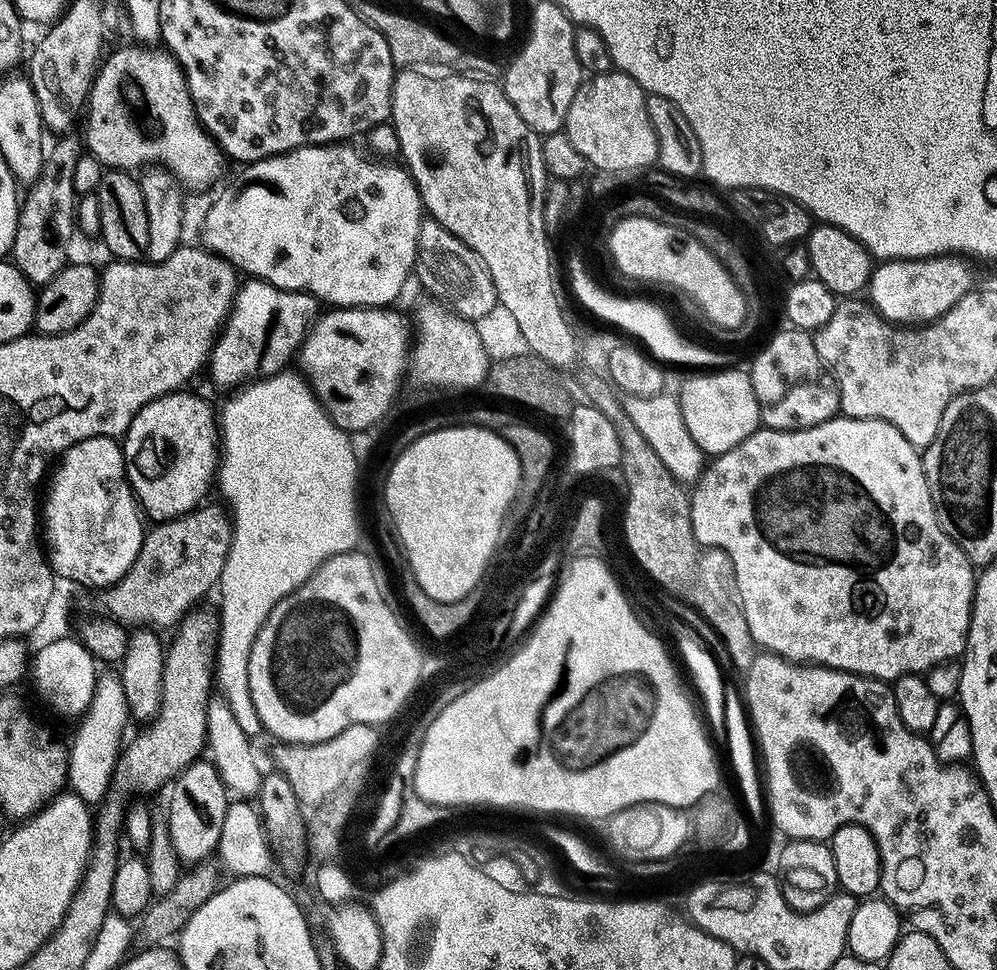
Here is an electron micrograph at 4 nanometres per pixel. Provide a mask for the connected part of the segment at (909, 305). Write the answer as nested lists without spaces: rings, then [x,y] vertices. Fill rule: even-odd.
[[[959,254],[923,256],[921,260],[886,260],[873,267],[866,296],[877,314],[891,324],[928,324],[973,291],[972,268],[968,264],[971,263]]]

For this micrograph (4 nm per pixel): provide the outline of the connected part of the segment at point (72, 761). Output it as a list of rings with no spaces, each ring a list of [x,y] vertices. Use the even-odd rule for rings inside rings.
[[[101,675],[87,712],[79,717],[76,737],[68,748],[68,784],[75,795],[80,796],[90,806],[96,806],[105,799],[106,789],[112,783],[112,772],[122,751],[120,735],[130,724],[126,694],[115,675]]]

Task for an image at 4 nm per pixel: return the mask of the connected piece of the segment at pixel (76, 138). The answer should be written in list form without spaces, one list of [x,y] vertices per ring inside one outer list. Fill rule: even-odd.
[[[68,132],[61,135],[52,148],[45,153],[43,170],[39,179],[27,189],[21,210],[19,222],[16,224],[15,241],[12,243],[11,257],[29,281],[36,286],[43,286],[52,280],[54,274],[61,271],[67,263],[68,246],[72,232],[75,231],[75,202],[78,198],[73,187],[74,168],[84,150],[83,135],[76,132]]]

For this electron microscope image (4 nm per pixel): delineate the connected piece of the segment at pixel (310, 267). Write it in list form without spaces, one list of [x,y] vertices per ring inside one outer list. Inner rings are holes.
[[[337,142],[335,144],[311,144],[305,148],[296,148],[292,152],[282,152],[278,156],[271,156],[265,160],[259,160],[247,165],[244,173],[213,202],[204,216],[204,229],[200,236],[203,247],[210,252],[216,252],[223,258],[229,260],[241,273],[249,277],[264,280],[275,288],[285,288],[291,292],[308,292],[315,296],[317,301],[328,303],[328,306],[337,308],[382,308],[395,305],[400,291],[404,288],[408,276],[413,275],[416,266],[416,247],[418,246],[418,230],[422,219],[422,205],[420,203],[420,192],[407,167],[396,162],[389,162],[384,158],[373,158],[371,155],[363,156],[353,145],[348,142]]]

